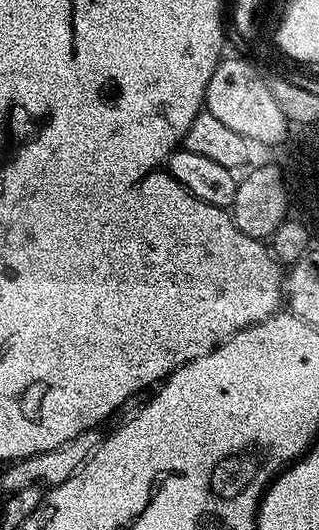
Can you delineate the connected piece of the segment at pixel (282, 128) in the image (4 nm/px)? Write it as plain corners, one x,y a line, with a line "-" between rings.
227,55
220,60
209,79
205,109
252,143
260,141
263,145
279,145
289,131
286,115
270,99
267,89
264,89
262,81
256,76
252,62
247,59
242,61
239,57

